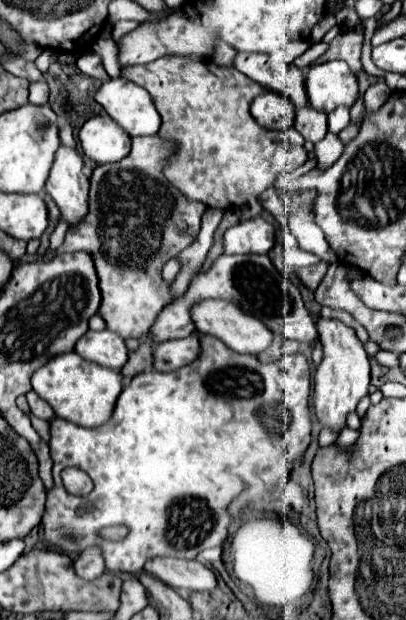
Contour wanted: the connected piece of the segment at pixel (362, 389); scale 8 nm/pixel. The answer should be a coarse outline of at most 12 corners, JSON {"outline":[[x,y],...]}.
{"outline":[[319,320],[313,408],[339,434],[369,392],[353,328]]}

